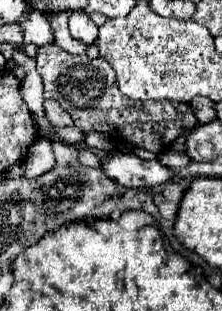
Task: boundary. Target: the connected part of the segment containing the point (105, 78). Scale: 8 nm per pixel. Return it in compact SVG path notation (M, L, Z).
M43 46L37 52L37 72L43 78L43 96L57 100L83 132L103 132L149 152L163 152L177 136L197 124L195 114L183 102L139 102L123 96L115 82L115 70L105 60L73 56L59 46Z

